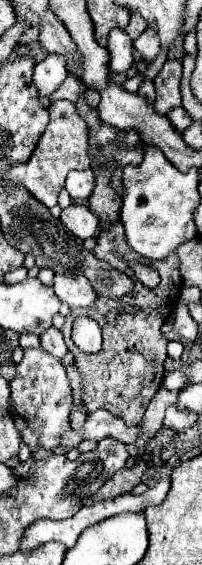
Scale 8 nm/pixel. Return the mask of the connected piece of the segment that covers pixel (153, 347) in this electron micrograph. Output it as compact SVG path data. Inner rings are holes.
M115 223L109 231L101 231L97 237L97 245L93 249L93 253L97 255L97 259L109 263L111 267L123 271L125 275L129 275L135 283L135 291L131 295L127 295L125 299L105 299L103 295L97 297L95 289L91 287L89 279L85 279L83 275L79 277L69 277L69 275L55 275L55 293L57 297L67 303L73 311L69 313L69 317L65 317L65 325L63 325L63 337L65 343L69 347L69 351L75 355L75 365L79 367L85 387L83 387L83 403L87 413L93 413L97 409L107 409L109 413L121 417L129 427L137 427L143 421L145 409L149 405L149 401L153 399L153 395L157 393L157 387L163 381L165 369L163 369L163 361L167 359L167 339L161 333L161 323L167 321L167 317L171 315L173 307L177 305L177 297L179 291L183 287L183 279L179 275L179 259L175 253L167 255L165 259L157 261L157 263L149 263L147 259L141 259L141 255L137 255L135 251L129 251L129 245L125 243L125 231L121 227L121 223ZM129 261L137 261L137 263L145 263L151 265L159 271L161 275L161 283L155 289L147 289L133 273L133 269L129 267ZM137 305L141 307L139 315L133 315L129 309ZM107 311L117 311L117 321L115 325L109 325L105 321L105 313ZM79 315L87 315L91 319L95 319L103 331L103 349L99 353L83 353L81 349L77 349L77 345L71 341L71 325Z

